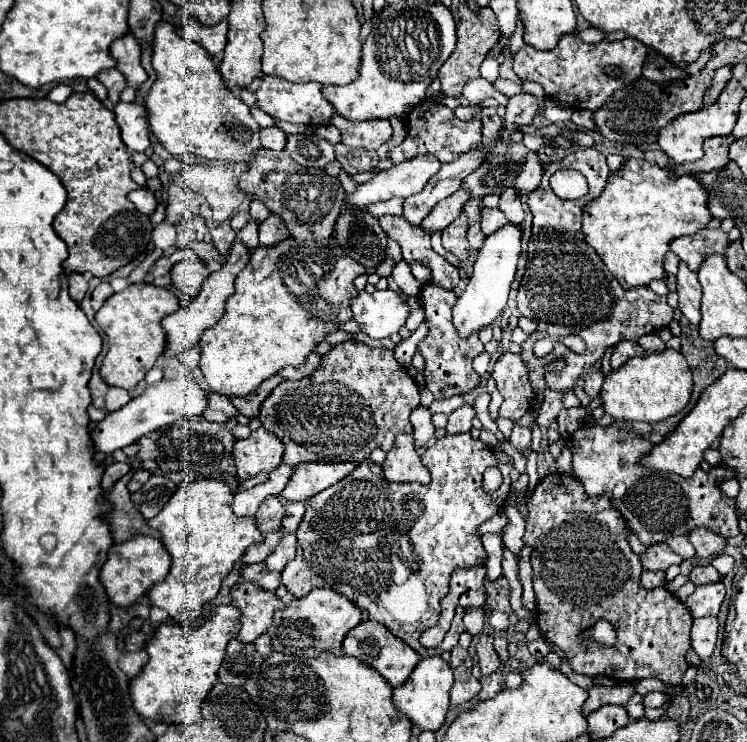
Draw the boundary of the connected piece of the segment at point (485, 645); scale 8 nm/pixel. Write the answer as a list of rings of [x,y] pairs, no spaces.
[[[481,635],[479,643],[477,643],[477,657],[479,657],[479,665],[481,665],[481,673],[483,675],[491,675],[499,669],[499,655],[493,649],[493,637],[489,635]]]

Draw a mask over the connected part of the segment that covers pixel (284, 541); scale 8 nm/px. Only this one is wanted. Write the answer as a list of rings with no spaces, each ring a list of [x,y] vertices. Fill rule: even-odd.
[[[283,533],[277,549],[267,557],[265,565],[271,571],[283,571],[283,567],[291,559],[295,559],[295,551],[297,551],[297,537],[295,537],[295,533]]]

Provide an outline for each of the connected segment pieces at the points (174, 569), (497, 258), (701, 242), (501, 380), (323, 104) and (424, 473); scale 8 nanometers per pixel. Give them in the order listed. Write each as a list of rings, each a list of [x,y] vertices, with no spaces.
[[[203,479],[203,481],[193,481],[193,483],[182,481],[177,486],[177,493],[167,503],[167,507],[163,507],[163,511],[149,521],[149,525],[153,529],[161,531],[161,535],[163,535],[161,541],[163,541],[165,549],[169,551],[173,565],[171,565],[171,573],[167,575],[167,579],[163,583],[155,585],[153,591],[147,595],[149,595],[151,605],[165,609],[175,621],[181,621],[181,623],[195,621],[201,615],[203,605],[207,601],[215,599],[215,595],[219,593],[221,581],[229,575],[235,561],[243,557],[245,549],[249,545],[261,543],[265,539],[263,533],[257,529],[255,519],[253,517],[237,517],[233,513],[231,505],[233,505],[233,493],[225,481],[219,481],[219,479]]]
[[[513,223],[505,225],[503,229],[499,229],[497,233],[485,239],[483,247],[479,249],[477,261],[475,261],[475,271],[463,295],[457,299],[453,307],[453,325],[461,339],[467,339],[471,333],[479,333],[483,327],[491,325],[497,319],[497,315],[505,309],[511,283],[515,279],[515,267],[517,267],[519,253],[521,253],[521,229]]]
[[[701,229],[695,235],[683,235],[671,243],[671,251],[691,267],[691,271],[699,271],[705,257],[721,253],[725,255],[727,247],[731,245],[729,235],[721,229]]]
[[[503,353],[491,377],[497,384],[497,389],[503,395],[503,405],[499,407],[499,415],[511,421],[519,421],[531,407],[533,389],[529,385],[529,369],[523,363],[521,355]]]
[[[281,77],[263,79],[261,91],[257,89],[257,105],[273,119],[303,123],[303,125],[323,125],[323,123],[329,123],[329,119],[335,115],[333,107],[323,99],[319,83],[291,83]]]
[[[399,433],[393,449],[387,453],[385,463],[381,465],[385,479],[395,483],[423,483],[427,485],[431,473],[421,463],[421,457],[415,451],[413,435]]]

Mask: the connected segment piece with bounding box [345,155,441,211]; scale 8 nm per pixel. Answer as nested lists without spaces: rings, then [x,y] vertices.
[[[419,155],[419,159],[411,159],[411,161],[407,161],[407,163],[393,165],[393,167],[387,169],[387,171],[375,173],[375,177],[373,177],[371,181],[361,183],[351,195],[345,195],[345,205],[347,205],[347,207],[361,209],[361,211],[367,211],[367,205],[377,203],[377,201],[387,201],[387,199],[393,199],[393,197],[403,197],[403,199],[407,199],[409,195],[419,193],[419,191],[427,185],[429,177],[431,177],[435,171],[439,171],[439,167],[441,167],[441,163],[439,163],[435,157],[431,157],[431,155]]]

